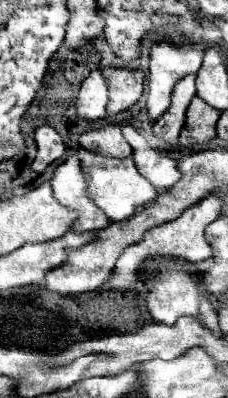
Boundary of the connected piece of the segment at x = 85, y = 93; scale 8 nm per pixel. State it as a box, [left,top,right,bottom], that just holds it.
[76,70,108,120]

